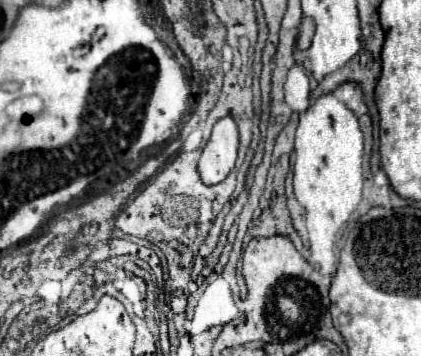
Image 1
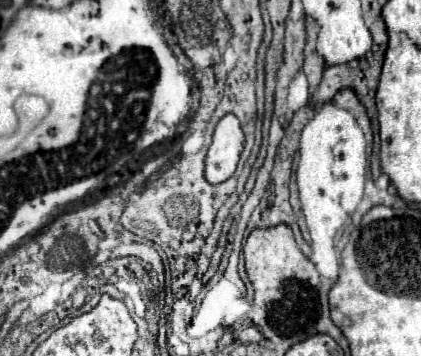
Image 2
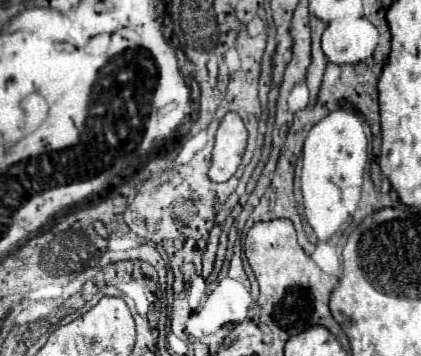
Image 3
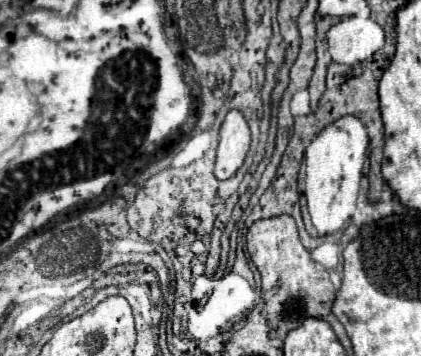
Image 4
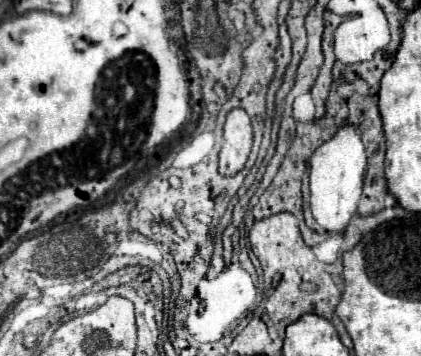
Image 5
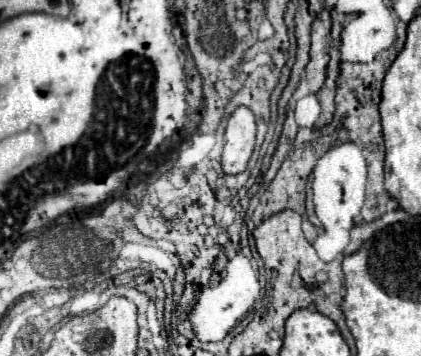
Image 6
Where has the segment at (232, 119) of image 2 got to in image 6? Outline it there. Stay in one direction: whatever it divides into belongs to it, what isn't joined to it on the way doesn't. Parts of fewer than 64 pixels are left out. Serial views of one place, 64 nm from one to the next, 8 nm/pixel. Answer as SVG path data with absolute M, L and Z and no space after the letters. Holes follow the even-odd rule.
M238 106L228 118L226 146L222 152L222 172L238 174L246 168L256 140L254 114L246 106Z

